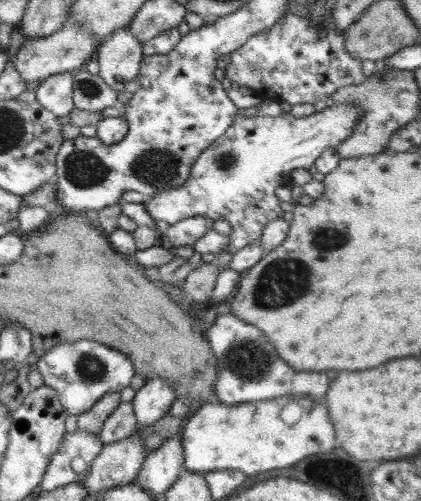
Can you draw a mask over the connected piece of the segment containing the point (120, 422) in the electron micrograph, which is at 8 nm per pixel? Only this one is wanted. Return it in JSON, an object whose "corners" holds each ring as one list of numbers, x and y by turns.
{"corners":[[131,402,120,403,104,421,98,435,100,443,104,446,126,439,137,432,138,425]]}

